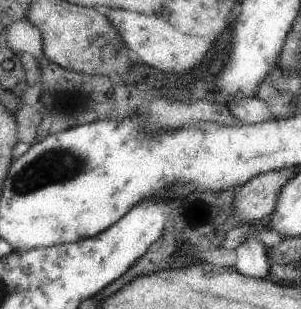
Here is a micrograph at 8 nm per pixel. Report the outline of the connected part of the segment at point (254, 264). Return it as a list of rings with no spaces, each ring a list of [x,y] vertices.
[[[252,226],[250,235],[236,249],[236,265],[234,268],[244,276],[267,278],[270,275],[267,259],[267,234],[262,226]]]

